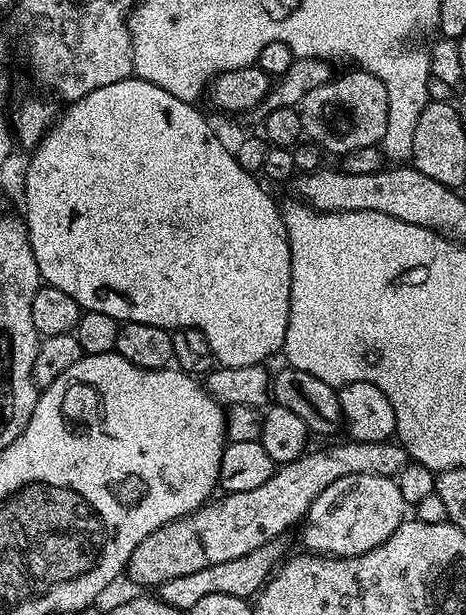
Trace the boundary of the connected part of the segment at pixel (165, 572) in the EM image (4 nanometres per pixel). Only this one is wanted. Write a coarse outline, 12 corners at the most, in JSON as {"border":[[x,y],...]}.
{"border":[[397,442],[307,451],[256,490],[160,526],[125,575],[157,586],[285,537],[348,474],[397,477]]}

